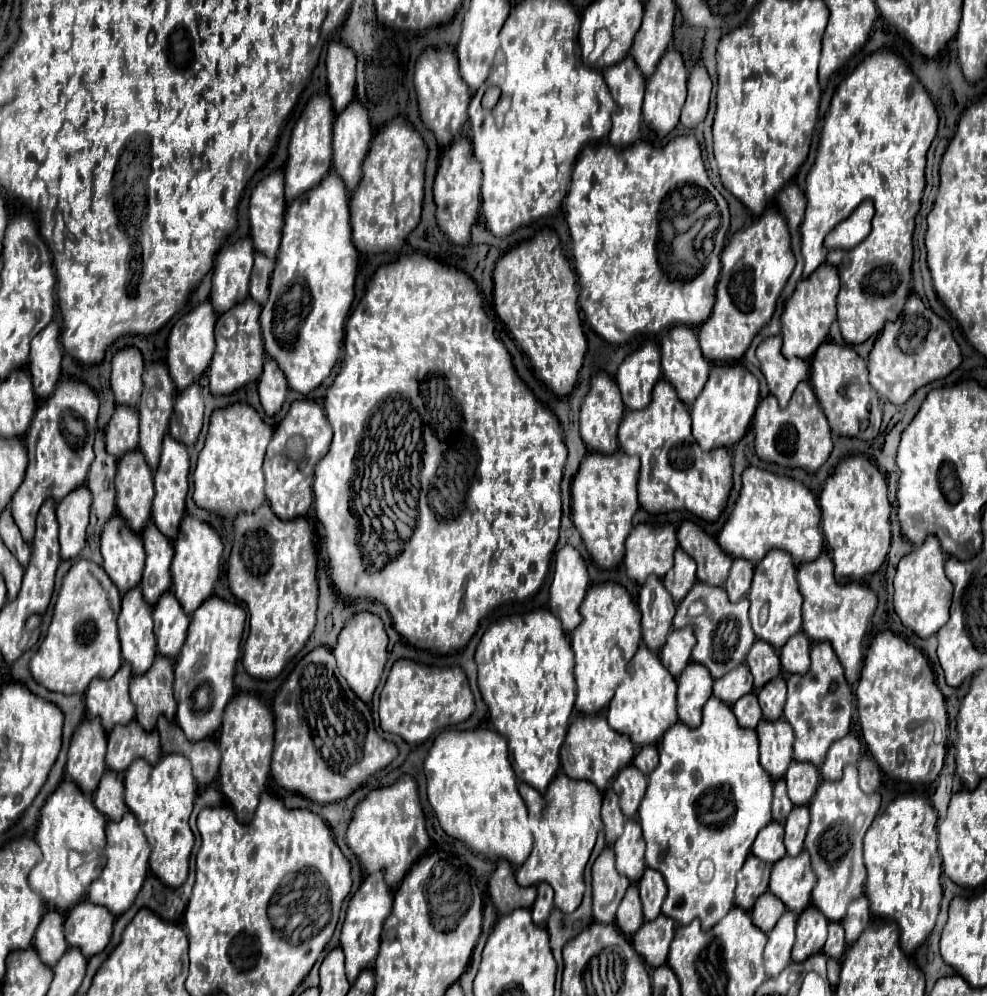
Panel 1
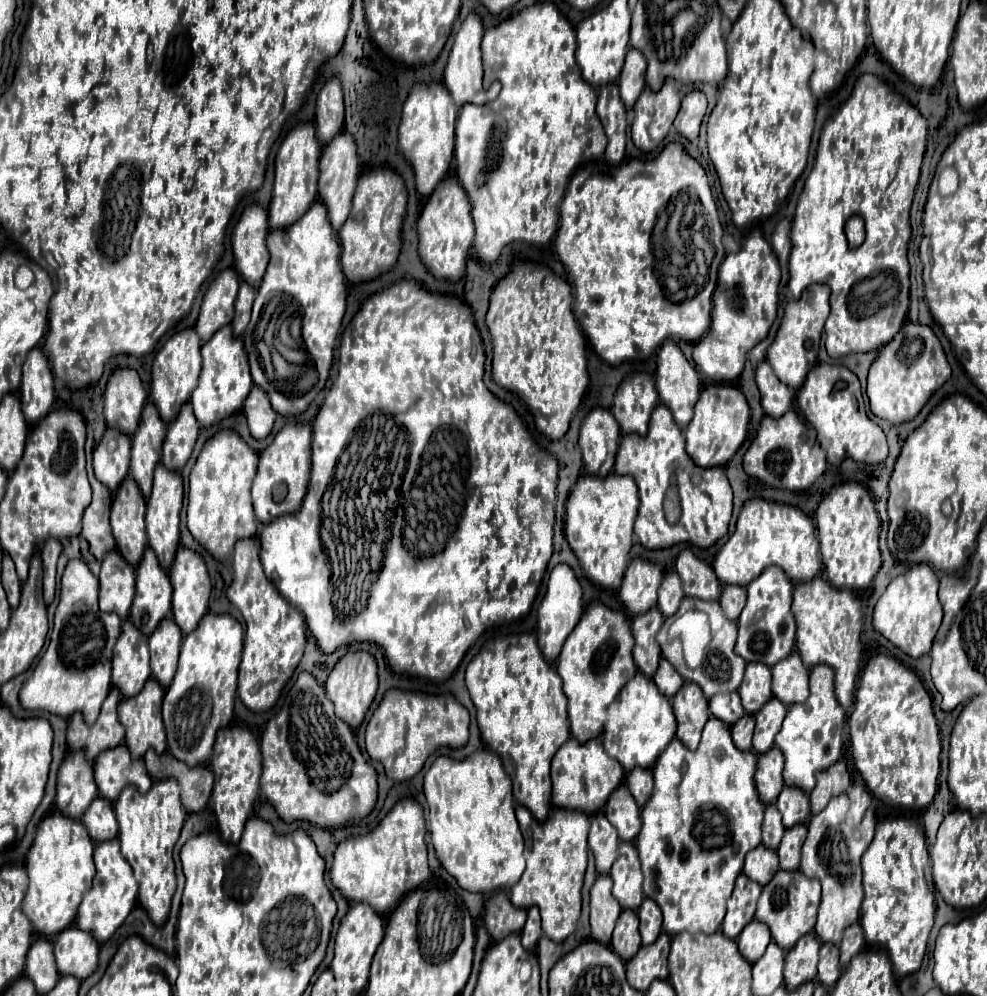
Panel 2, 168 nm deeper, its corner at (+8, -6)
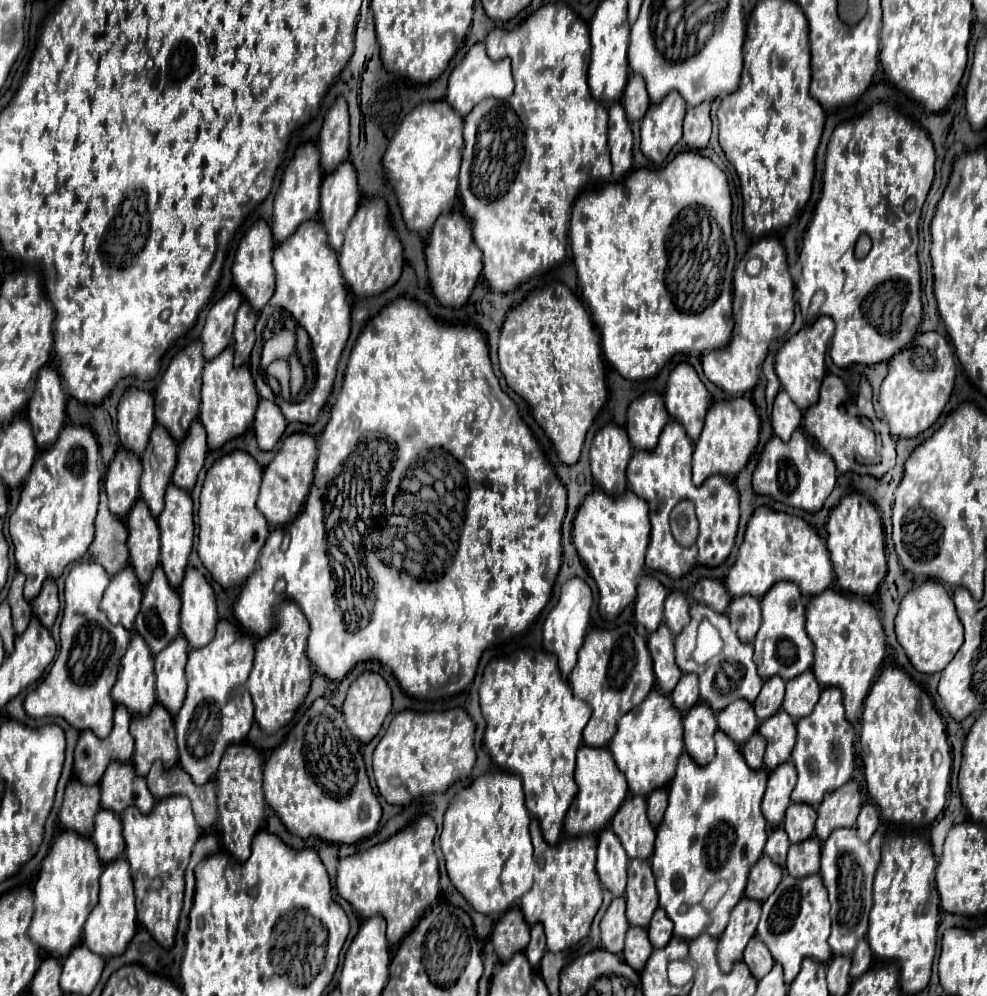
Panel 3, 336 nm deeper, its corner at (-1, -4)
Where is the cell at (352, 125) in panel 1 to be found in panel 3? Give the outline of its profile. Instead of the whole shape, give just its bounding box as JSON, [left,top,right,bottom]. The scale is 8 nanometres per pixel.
[319,162,361,250]

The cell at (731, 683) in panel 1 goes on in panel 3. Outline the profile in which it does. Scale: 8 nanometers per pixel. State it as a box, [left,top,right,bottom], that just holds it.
[717,700,759,744]

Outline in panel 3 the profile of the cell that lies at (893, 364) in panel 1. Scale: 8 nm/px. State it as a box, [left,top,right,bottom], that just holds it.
[879,332,957,438]

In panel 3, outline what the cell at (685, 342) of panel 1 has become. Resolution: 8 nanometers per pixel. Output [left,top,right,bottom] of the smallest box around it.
[665,362,709,440]

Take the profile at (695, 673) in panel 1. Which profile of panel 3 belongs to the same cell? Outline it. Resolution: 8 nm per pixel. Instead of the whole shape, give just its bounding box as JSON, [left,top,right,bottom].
[683,702,717,764]

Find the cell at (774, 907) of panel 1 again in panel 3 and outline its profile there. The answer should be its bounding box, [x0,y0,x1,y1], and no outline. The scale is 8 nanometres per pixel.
[743,936,775,980]

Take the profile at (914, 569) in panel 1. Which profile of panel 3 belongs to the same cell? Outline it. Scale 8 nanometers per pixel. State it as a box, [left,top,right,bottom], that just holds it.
[895,582,963,674]

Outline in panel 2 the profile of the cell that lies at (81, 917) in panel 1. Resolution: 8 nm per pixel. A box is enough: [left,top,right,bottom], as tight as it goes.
[54,926,98,980]

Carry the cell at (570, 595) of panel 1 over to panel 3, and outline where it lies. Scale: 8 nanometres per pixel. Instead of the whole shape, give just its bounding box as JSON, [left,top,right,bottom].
[543,576,593,678]

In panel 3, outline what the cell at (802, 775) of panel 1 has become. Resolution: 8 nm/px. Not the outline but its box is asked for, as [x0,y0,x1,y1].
[785,802,817,844]

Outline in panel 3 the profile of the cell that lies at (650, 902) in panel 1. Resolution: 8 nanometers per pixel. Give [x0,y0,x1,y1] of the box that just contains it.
[647,908,673,948]

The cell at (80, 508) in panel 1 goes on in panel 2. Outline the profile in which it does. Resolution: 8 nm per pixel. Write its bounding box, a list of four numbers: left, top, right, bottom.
[42,540,62,606]

